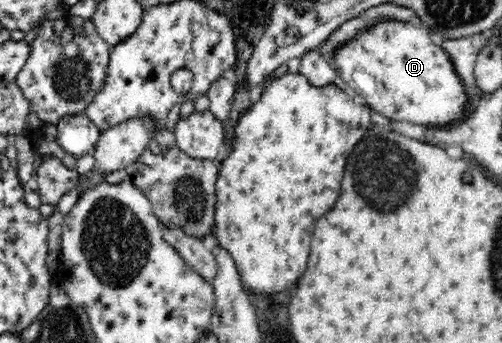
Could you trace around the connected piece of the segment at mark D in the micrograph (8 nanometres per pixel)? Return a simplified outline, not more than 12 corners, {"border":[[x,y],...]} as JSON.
{"border":[[383,21],[339,49],[343,87],[392,120],[459,126],[474,97],[442,45]]}

